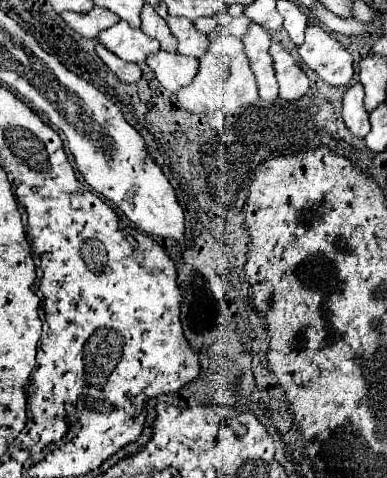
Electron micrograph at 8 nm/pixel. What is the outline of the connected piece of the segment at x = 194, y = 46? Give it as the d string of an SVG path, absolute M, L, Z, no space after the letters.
M168 16L166 18L172 34L178 40L178 52L184 56L200 58L200 54L208 52L208 36L198 32L188 18L182 16Z

